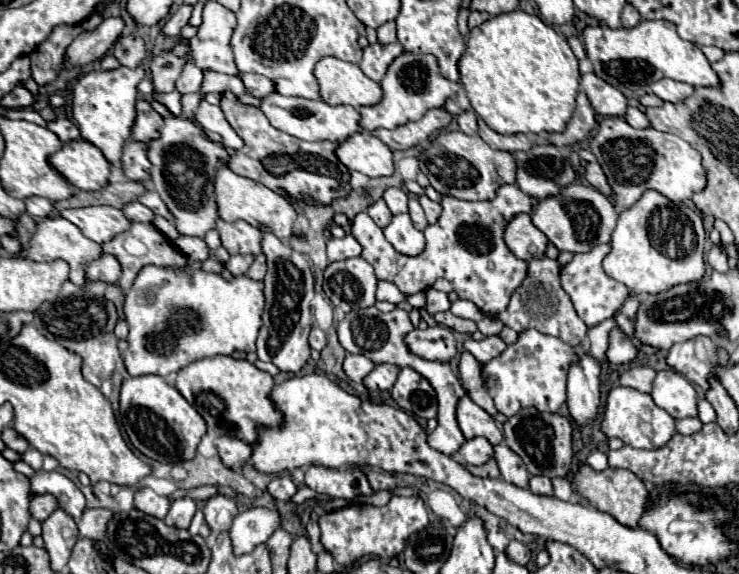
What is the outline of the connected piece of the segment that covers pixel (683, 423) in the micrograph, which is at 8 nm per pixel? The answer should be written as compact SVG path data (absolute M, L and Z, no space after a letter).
M698 418L676 420L676 432L678 434L694 434L694 432L698 432L698 428L702 428L702 422Z

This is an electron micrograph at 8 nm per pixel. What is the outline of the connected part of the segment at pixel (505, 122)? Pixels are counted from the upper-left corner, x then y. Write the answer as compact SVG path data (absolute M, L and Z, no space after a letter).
M522 10L492 16L482 26L472 28L458 70L472 108L498 134L562 132L574 112L576 96L580 92L578 58L572 54L566 38L556 34L556 30L544 24L538 16Z

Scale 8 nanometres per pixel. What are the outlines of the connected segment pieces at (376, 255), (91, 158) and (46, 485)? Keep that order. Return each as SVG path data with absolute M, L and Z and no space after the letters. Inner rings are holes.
M504 184L494 200L468 202L454 196L442 198L442 214L436 224L426 226L426 248L418 256L406 256L394 250L384 238L382 228L366 212L360 212L350 222L352 236L362 246L362 258L374 268L378 280L394 282L402 294L414 294L430 288L438 278L452 282L454 292L474 302L484 314L496 316L506 310L510 296L526 278L526 260L516 258L502 240L506 220L518 213L532 212L532 198L516 184Z
M78 138L66 142L62 150L50 154L50 166L78 190L100 190L108 184L110 164L90 142Z
M38 470L30 478L30 492L32 494L52 494L58 500L58 506L74 520L80 520L86 508L84 494L76 488L76 484L70 478L66 478L60 472Z

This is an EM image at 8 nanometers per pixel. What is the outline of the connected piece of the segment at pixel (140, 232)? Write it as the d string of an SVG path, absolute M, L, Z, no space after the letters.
M132 222L126 232L118 234L118 236L116 236L114 240L110 240L110 242L100 244L100 246L102 246L102 252L104 252L104 254L112 254L112 256L120 262L120 266L122 266L122 276L118 278L118 286L120 286L124 292L130 290L130 286L132 286L138 270L140 270L142 266L146 266L146 264L182 266L182 264L188 262L188 258L186 258L182 252L178 252L178 250L174 248L174 244L170 244L168 238L166 238L166 240L164 240L164 238L166 238L166 236L164 236L160 230L156 230L154 224L148 224L148 222Z

